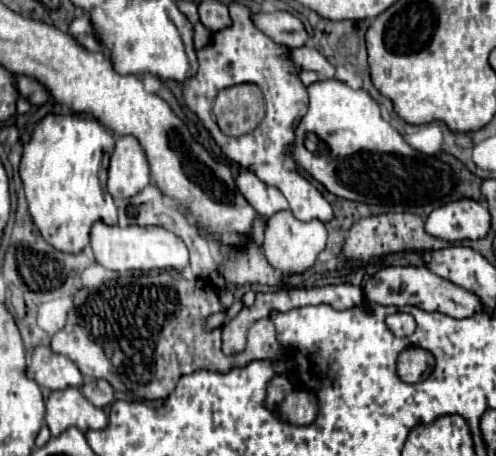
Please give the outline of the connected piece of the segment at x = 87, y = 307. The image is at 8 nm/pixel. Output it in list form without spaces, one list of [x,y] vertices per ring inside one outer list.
[[[121,273],[115,279],[105,281],[101,287],[81,289],[75,295],[75,307],[69,311],[67,325],[51,337],[51,349],[59,355],[69,357],[85,377],[107,379],[115,389],[133,393],[137,399],[167,399],[175,389],[181,375],[193,373],[195,369],[227,371],[231,367],[247,365],[255,359],[277,359],[283,355],[275,339],[275,327],[271,319],[261,319],[251,325],[247,335],[245,351],[237,355],[225,355],[221,351],[221,327],[205,331],[209,315],[221,311],[219,295],[211,281],[205,279],[177,279],[171,273]]]

